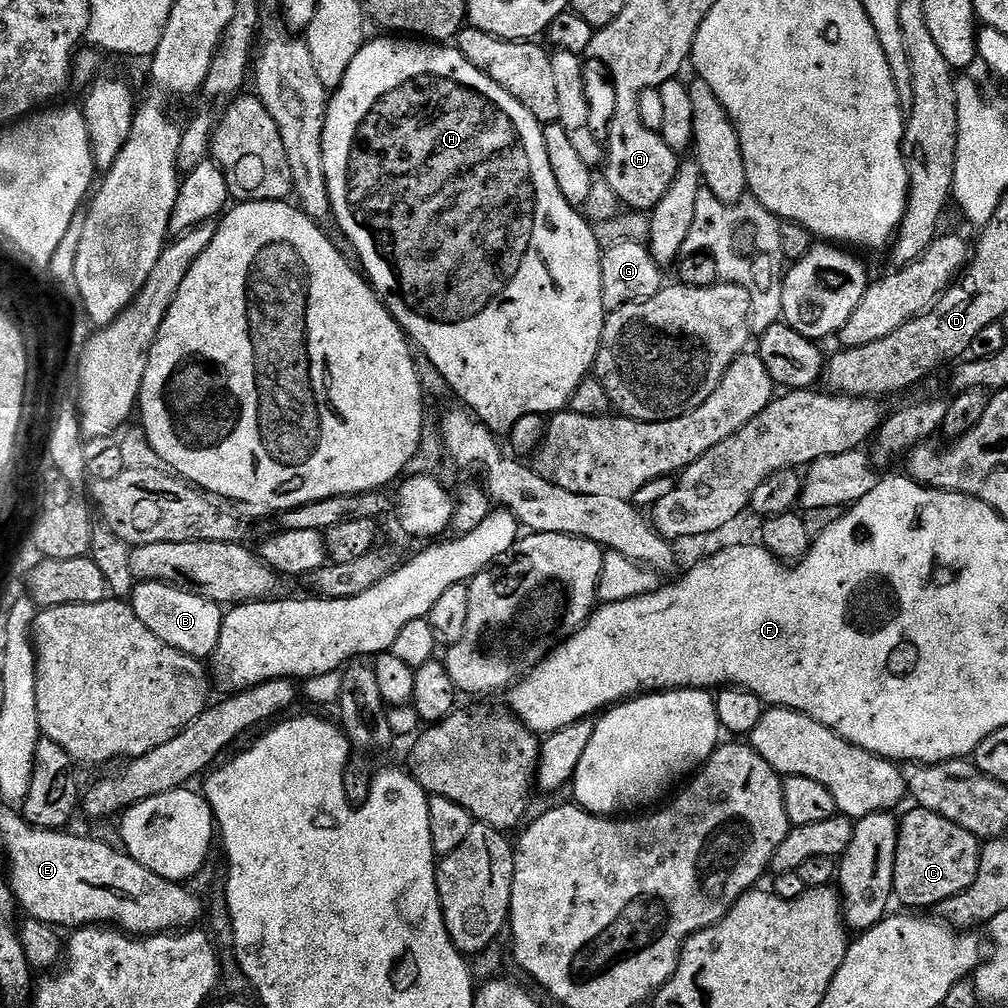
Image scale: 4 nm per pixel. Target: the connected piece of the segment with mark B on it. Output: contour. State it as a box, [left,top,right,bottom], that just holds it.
[130,580,224,658]

